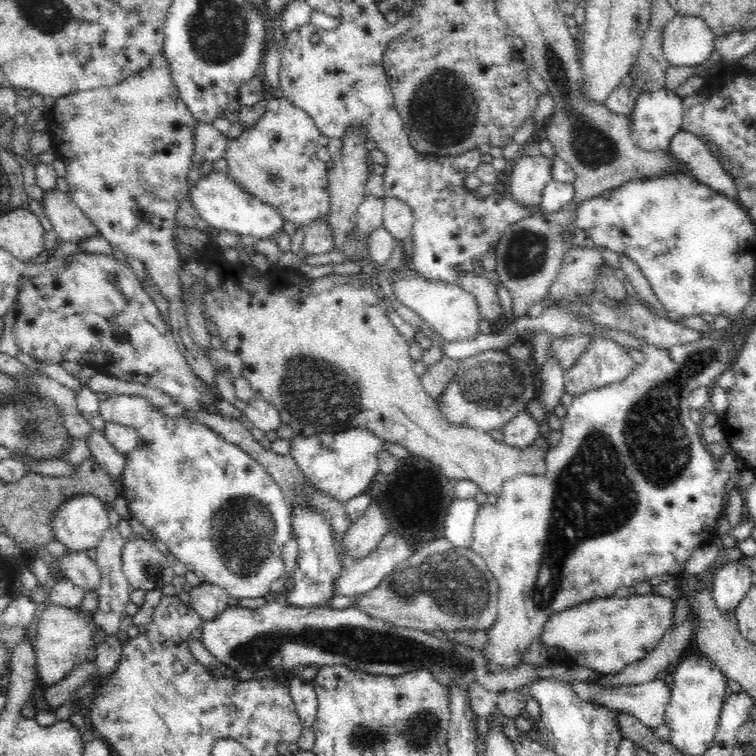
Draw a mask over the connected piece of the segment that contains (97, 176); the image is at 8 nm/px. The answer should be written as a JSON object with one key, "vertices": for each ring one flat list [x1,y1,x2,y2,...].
{"vertices":[[163,51,157,52,148,68,120,84,74,92,57,99,52,108,46,110,46,121,52,148,66,165,65,179,68,182,66,193,73,203,90,217,90,222,97,228,97,232,111,246,117,246,124,254,144,264,145,273,151,280,150,284,169,302,169,324,179,351,186,357,199,381,204,381,210,389,213,389,214,394,218,394,217,370,212,367,207,354,194,343,189,333,182,301,181,276,178,274,182,264,181,253,174,243,174,220,177,210,180,202,189,194,188,173,192,167,192,136,198,122,179,98]]}

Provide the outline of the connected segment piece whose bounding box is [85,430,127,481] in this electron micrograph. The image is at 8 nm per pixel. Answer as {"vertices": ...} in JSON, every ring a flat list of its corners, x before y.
{"vertices":[[94,430,85,440,90,449,90,455,95,456,96,462,106,470,112,481,123,476,127,454,118,452,100,431]]}

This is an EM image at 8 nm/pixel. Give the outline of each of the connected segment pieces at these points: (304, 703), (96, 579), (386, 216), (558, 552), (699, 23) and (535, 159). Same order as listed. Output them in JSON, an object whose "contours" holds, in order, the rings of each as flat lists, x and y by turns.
{"contours":[[[293,676,288,688,303,728,310,728,317,719,318,710,318,697,312,681,303,681,299,677]],[[69,550,64,557,57,557,60,569,66,578,84,590,97,590,100,586,100,569,86,551]],[[384,197,382,226,397,240,402,241,413,231,415,221,411,208,401,200]],[[704,334,696,343,674,345,669,349,646,343,646,339,636,337,641,344,643,354,642,364,634,368,626,380,606,387,595,388,574,397,568,406,568,414,561,420,562,436,558,446,547,452,545,464,547,471,542,476,518,475,504,482,496,504,480,505,476,522,473,526,471,549,477,552,488,565,494,578,498,581,499,599,497,602,498,616,490,631,487,631,485,653,499,665,514,666,520,662,521,655,528,649,534,638,540,636,545,622,558,612,568,611,578,604,588,603,589,600,605,599,613,596,622,586,636,586,638,582,646,582,652,576,669,575,675,577,682,572,692,552,703,544,708,544,716,536,716,520,720,518,723,504,725,484,730,475,736,470,734,456,725,454,716,462,706,444,700,438,698,426,691,420,689,409,689,389,712,386,724,370,733,366,738,352,736,344,730,338,716,338,712,334]],[[673,16,661,37,669,66,697,66,706,62,714,50,715,35,702,18]],[[517,155,509,164,508,191,522,205,540,205,542,190,553,179,553,156]]]}

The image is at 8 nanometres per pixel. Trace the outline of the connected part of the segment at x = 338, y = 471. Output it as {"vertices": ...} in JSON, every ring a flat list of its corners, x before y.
{"vertices":[[365,429,322,435,296,435,291,440,290,455,313,486,346,504,351,498,365,493,370,480,379,472,377,454,386,451,386,442]]}

